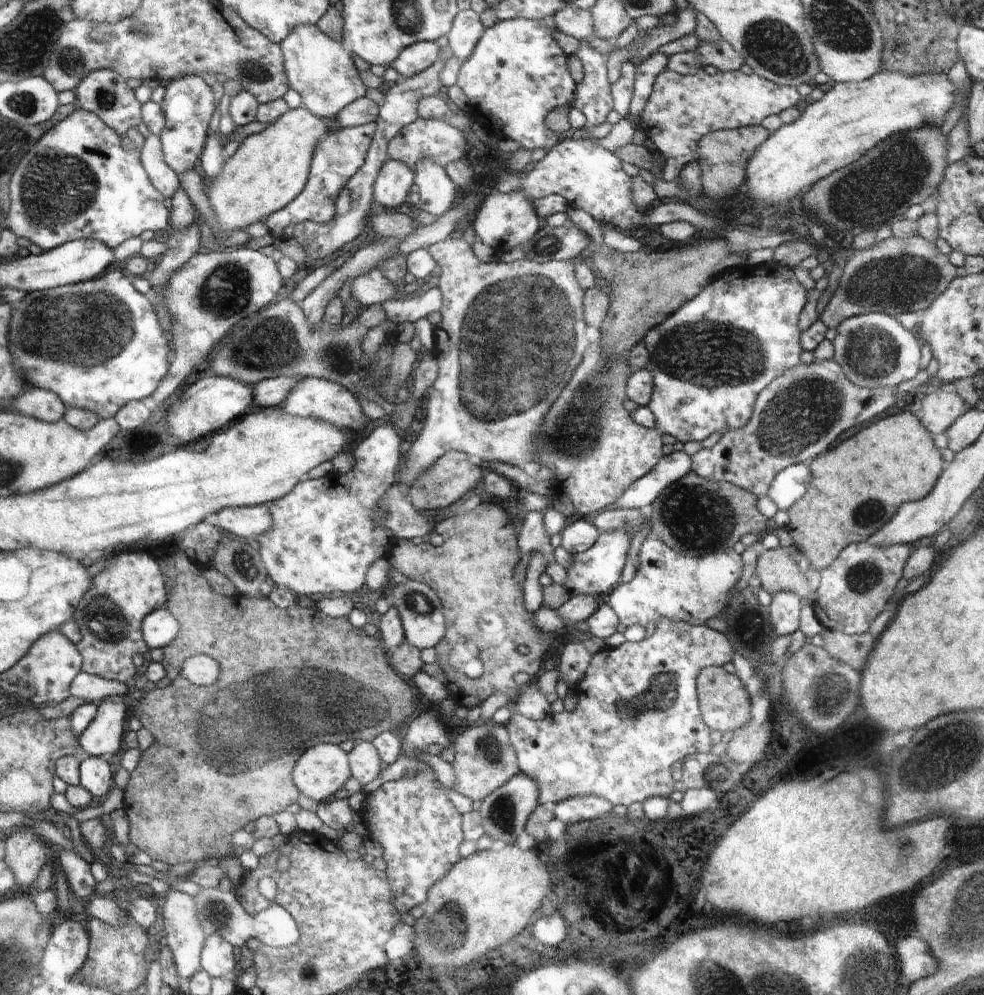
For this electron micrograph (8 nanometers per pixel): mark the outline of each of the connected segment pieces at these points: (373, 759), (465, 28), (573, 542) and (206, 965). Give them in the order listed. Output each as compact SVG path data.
M372 742L355 743L348 755L352 776L358 780L361 787L380 776L381 761Z
M471 8L458 12L453 22L453 30L447 35L448 47L451 48L453 56L461 62L469 58L484 30L485 26L477 12Z
M576 517L568 521L568 524L562 530L562 544L568 554L585 552L589 550L598 539L599 531L593 524L585 518Z
M213 932L209 937L205 937L204 948L201 952L201 968L214 978L222 978L230 974L234 968L234 954L232 946L224 942L224 938Z

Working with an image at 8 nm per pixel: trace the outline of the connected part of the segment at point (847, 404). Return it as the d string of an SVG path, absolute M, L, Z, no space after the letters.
M832 358L823 362L811 364L801 363L782 376L774 378L764 390L758 394L755 401L752 417L746 426L737 430L728 430L722 434L720 440L708 448L702 448L692 458L692 471L700 474L706 480L714 482L730 482L746 492L754 494L756 498L767 497L768 490L778 472L792 464L805 463L826 452L834 440L844 434L852 426L860 426L870 422L874 416L882 414L892 406L896 400L896 387L861 387L853 382L842 372L840 364Z

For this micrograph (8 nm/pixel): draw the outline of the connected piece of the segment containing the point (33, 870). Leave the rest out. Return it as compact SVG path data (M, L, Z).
M32 827L14 831L5 839L5 861L15 874L15 882L26 890L31 890L40 872L50 856L46 845L38 839Z

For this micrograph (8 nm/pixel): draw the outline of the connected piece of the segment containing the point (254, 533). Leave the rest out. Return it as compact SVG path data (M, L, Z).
M268 504L228 507L218 514L219 528L230 536L252 541L266 532L273 522Z

